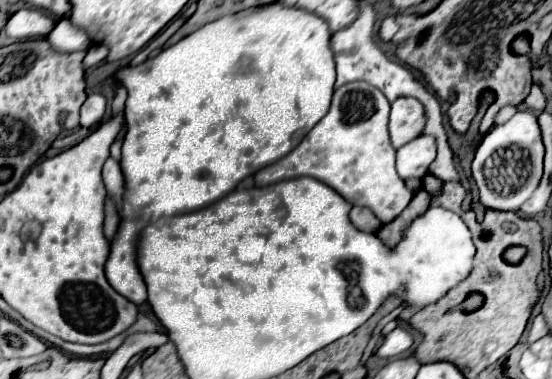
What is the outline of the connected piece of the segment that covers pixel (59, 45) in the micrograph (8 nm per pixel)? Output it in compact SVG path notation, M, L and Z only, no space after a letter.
M60 19L58 25L52 29L52 35L48 35L48 41L54 49L58 51L84 51L92 45L92 39L88 35L84 35L84 31L80 31L78 27L72 27L72 23L68 23L68 19Z

